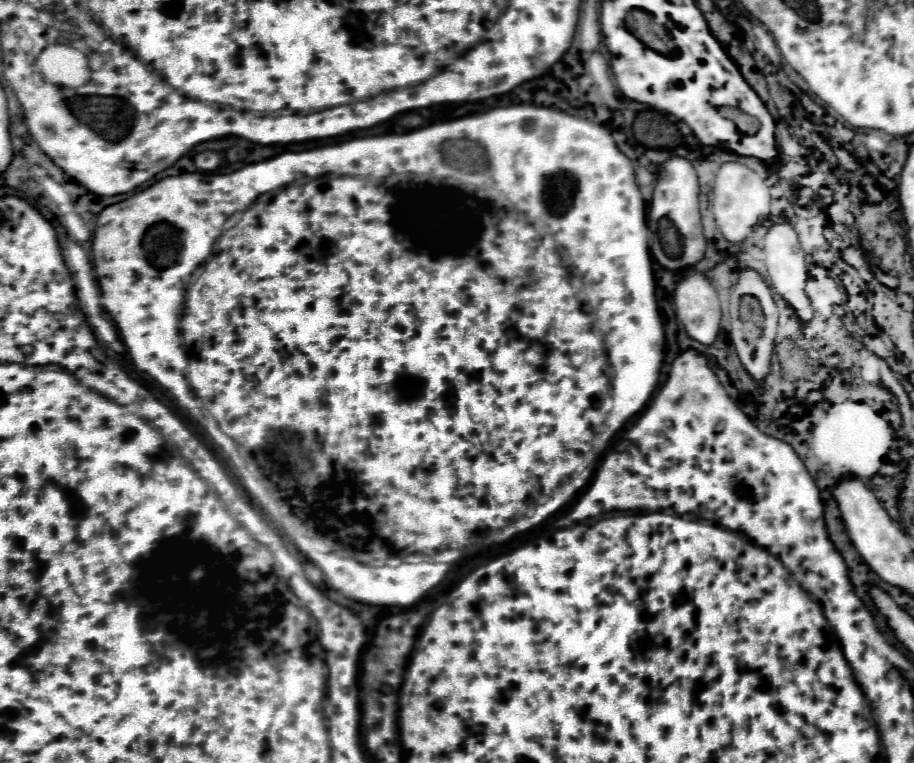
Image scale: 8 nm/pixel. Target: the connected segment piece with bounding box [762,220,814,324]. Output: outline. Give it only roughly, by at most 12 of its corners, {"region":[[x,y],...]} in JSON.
{"region":[[788,220],[764,236],[772,288],[800,324],[814,316],[808,268]]}

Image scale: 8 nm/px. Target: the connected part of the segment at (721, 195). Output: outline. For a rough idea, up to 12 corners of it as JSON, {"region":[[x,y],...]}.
{"region":[[726,162],[712,212],[726,242],[740,244],[770,216],[756,172]]}

